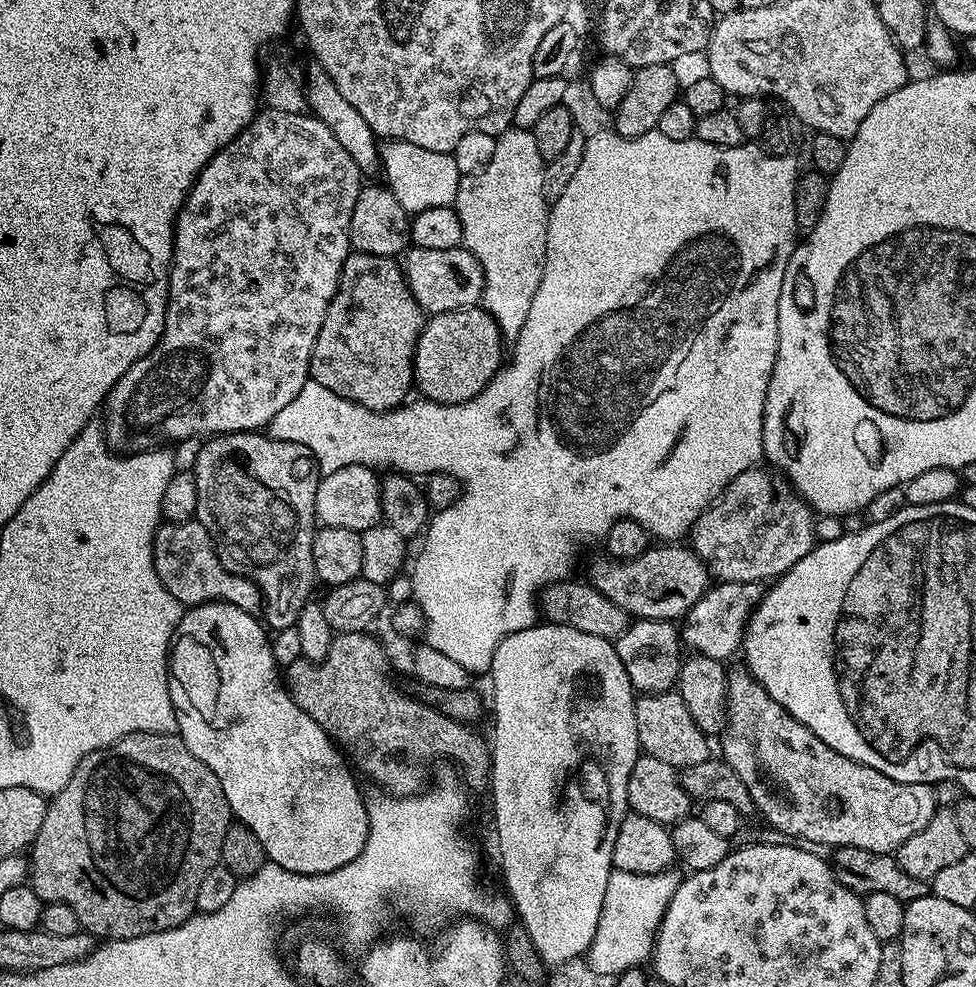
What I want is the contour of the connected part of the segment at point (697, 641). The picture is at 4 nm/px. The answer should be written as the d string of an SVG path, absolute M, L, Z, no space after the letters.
M716 582L682 620L682 640L697 656L728 662L741 651L748 620L764 597L765 589L754 582Z

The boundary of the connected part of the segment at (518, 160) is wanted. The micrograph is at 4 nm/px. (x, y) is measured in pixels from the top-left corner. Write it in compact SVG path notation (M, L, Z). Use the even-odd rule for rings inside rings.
M515 126L495 137L488 161L477 172L461 175L455 209L462 222L463 247L469 248L478 258L484 275L482 306L498 322L501 337L515 341L522 326L528 325L526 314L530 314L530 302L538 294L538 282L542 282L546 262L546 234L548 233L549 201L544 201L544 168L546 161L534 142L534 134L527 128Z

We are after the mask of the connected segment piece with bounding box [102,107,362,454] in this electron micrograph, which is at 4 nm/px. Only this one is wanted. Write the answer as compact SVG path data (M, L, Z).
M265 107L257 111L256 117L225 148L208 159L207 166L192 183L184 205L176 216L172 268L168 272L168 309L160 341L156 343L154 351L146 354L146 358L134 362L134 366L130 366L130 370L118 378L102 405L102 427L109 448L123 450L128 454L151 452L161 446L175 446L184 439L211 438L225 432L255 432L269 427L274 416L293 402L304 384L310 380L310 354L314 350L318 330L322 330L322 318L326 318L326 310L336 293L340 271L352 248L350 214L354 214L354 202L358 202L361 187L362 173L354 158L350 158L338 138L330 134L330 126L311 114L287 113Z

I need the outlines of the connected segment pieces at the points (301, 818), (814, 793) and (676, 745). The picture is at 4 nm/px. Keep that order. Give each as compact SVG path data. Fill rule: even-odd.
M212 600L209 604L189 607L181 615L176 627L170 649L170 676L174 681L172 702L176 705L176 727L180 739L184 741L190 754L198 758L198 762L206 762L206 766L210 766L210 770L218 774L218 782L222 782L222 794L226 794L226 802L230 806L233 817L239 823L245 824L254 834L254 838L258 838L258 842L262 842L262 850L271 863L282 866L282 870L290 870L294 874L317 876L326 874L330 870L338 870L346 866L346 862L354 862L354 858L362 854L368 837L368 805L365 797L363 795L360 797L360 788L356 785L357 777L343 751L333 744L326 730L322 730L322 726L318 726L318 722L314 722L310 714L306 714L292 701L292 696L288 693L285 681L282 679L281 669L272 653L269 633L265 625L253 613L243 612L238 606L230 606L221 600Z
M747 670L741 672L732 672L728 678L728 707L726 709L726 727L722 733L722 741L724 740L724 752L722 758L734 770L734 774L738 774L738 778L742 778L742 782L746 782L746 790L750 790L750 798L754 802L756 812L764 815L764 820L768 823L769 829L780 833L784 838L802 838L810 842L822 842L831 846L833 849L838 848L861 848L862 850L870 850L871 852L895 853L897 848L901 848L906 842L906 838L910 838L914 834L918 834L918 830L922 830L930 822L930 818L934 818L937 810L936 789L930 784L903 784L894 778L886 778L886 774L882 774L878 770L874 770L865 764L854 762L850 758L846 758L842 754L838 754L838 750L830 750L830 746L826 746L826 742L822 742L822 738L815 736L810 729L800 720L795 720L783 704L774 702L774 698L770 698L770 694L763 688L758 681L752 677L752 673Z
M673 690L641 695L636 701L632 719L638 722L640 746L647 755L666 760L673 766L687 766L710 759L709 737L696 725L694 718L690 718L690 710L686 710L686 702L682 702L679 692Z

